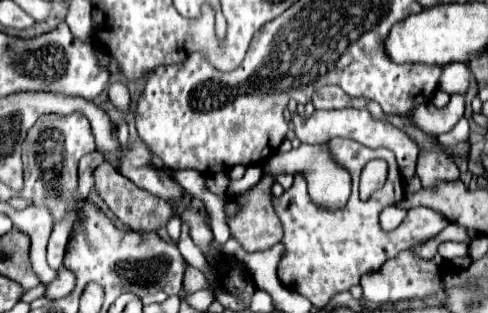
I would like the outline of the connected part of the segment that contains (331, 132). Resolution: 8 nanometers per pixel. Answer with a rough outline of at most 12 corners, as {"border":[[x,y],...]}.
{"border":[[368,109],[314,111],[292,117],[302,143],[334,137],[386,147],[410,179],[418,145]]}

